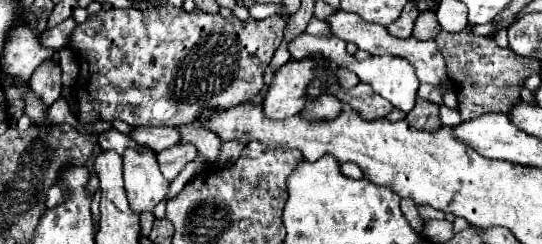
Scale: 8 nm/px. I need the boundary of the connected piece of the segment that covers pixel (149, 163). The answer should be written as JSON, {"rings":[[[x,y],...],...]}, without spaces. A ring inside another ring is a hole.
{"rings":[[[128,149],[128,153],[122,155],[124,159],[124,189],[126,189],[126,197],[130,203],[132,213],[142,215],[144,211],[154,211],[154,207],[166,197],[170,183],[162,177],[158,163],[156,163],[156,155],[150,151],[132,151]]]}

